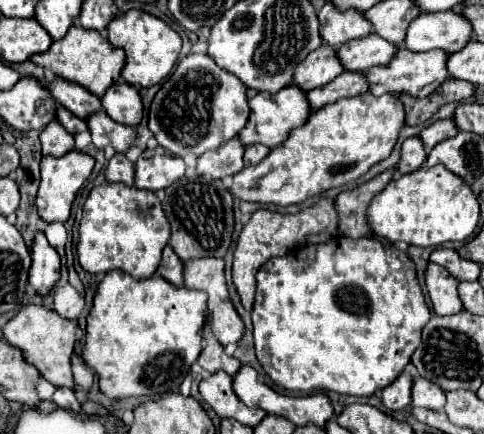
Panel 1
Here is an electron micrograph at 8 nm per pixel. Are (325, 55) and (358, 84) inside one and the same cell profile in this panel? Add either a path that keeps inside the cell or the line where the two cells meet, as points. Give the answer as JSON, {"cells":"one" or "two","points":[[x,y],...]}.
{"cells":"two","points":[[307,93],[325,86],[328,82],[332,82],[345,69]]}

